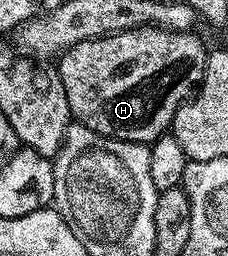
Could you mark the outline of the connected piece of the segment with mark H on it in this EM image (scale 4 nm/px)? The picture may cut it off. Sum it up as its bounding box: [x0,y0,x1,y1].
[57,29,208,143]

